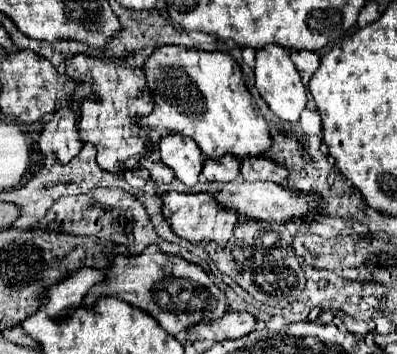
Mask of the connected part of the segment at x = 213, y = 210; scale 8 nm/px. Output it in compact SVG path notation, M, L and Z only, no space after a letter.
M163 193L163 217L171 225L171 229L185 241L191 241L193 245L201 243L217 243L219 247L225 247L229 237L233 235L233 227L237 225L239 217L235 211L225 211L213 203L211 193Z

